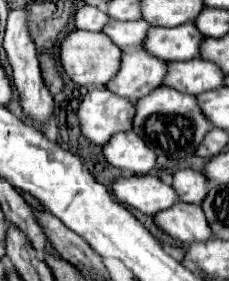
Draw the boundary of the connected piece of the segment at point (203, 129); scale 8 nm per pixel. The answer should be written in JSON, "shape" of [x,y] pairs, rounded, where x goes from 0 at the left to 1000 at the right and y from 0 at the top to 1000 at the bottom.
{"shape":[[[699,306],[681,313],[681,327],[620,342],[585,370],[594,370],[594,413],[576,463],[646,512],[646,527],[664,527],[690,548],[690,562],[707,562],[716,548],[742,562],[760,555],[769,569],[795,562],[812,569],[847,555],[847,534],[873,520],[900,470],[926,456],[926,441],[873,399],[856,349],[830,335],[795,335],[760,313]]]}

